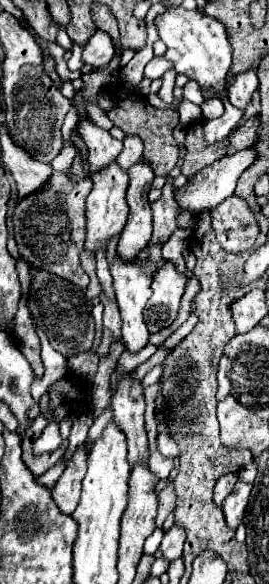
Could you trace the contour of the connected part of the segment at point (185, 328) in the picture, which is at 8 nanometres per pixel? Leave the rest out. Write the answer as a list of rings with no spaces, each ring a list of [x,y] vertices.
[[[192,313],[188,320],[181,327],[179,327],[170,337],[168,337],[168,341],[164,343],[164,348],[173,348],[174,346],[176,346],[193,330],[197,321],[197,314]]]

